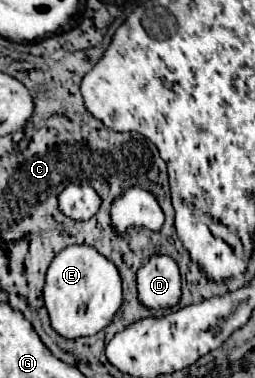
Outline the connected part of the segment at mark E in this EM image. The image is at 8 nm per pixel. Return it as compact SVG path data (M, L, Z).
M69 245L51 261L45 287L45 307L49 311L51 327L65 339L87 337L103 331L123 303L123 287L117 267L89 245Z

